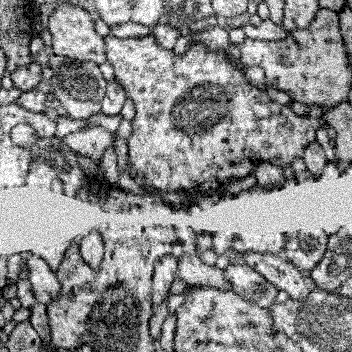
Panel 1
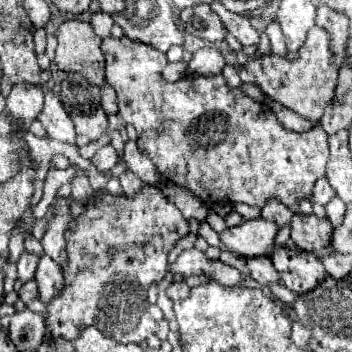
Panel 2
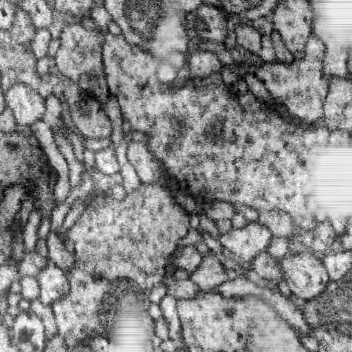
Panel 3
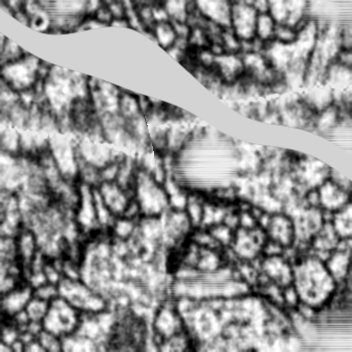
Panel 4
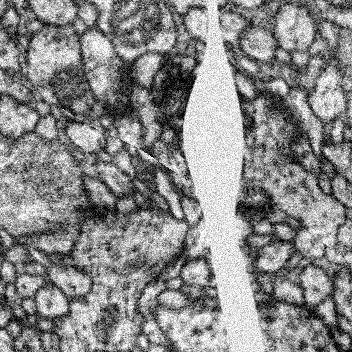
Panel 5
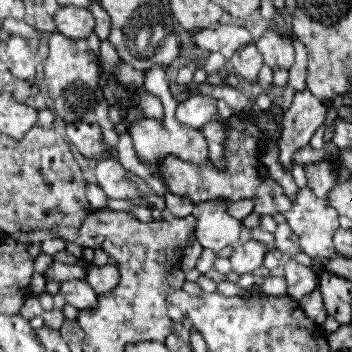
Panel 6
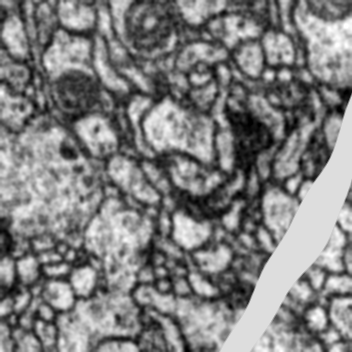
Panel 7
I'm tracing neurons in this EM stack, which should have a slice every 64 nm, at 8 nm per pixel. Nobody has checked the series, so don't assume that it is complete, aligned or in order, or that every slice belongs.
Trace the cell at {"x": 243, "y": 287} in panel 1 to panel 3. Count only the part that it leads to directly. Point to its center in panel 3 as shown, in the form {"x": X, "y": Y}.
{"x": 264, "y": 265}

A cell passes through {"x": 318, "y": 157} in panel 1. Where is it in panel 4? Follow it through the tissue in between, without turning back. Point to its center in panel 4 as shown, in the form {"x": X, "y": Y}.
{"x": 331, "y": 198}

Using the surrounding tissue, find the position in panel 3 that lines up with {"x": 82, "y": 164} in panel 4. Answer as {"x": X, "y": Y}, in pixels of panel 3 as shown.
{"x": 78, "y": 137}

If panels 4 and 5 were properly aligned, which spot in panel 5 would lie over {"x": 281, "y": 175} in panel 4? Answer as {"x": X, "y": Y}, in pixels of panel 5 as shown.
{"x": 293, "y": 171}

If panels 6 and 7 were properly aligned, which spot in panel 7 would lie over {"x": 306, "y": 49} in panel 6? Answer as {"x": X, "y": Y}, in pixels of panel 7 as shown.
{"x": 308, "y": 38}

